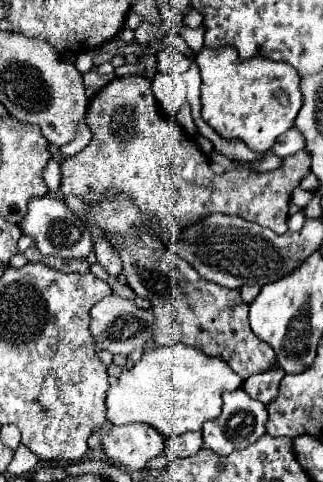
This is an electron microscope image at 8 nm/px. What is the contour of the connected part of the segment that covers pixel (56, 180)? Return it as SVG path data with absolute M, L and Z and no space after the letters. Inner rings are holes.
M58 154L56 158L52 158L50 160L50 164L46 166L46 170L44 170L44 182L46 182L46 186L48 186L48 190L52 190L52 192L56 192L58 190L58 186L60 186L60 162L62 162L64 158L62 158L62 154Z

